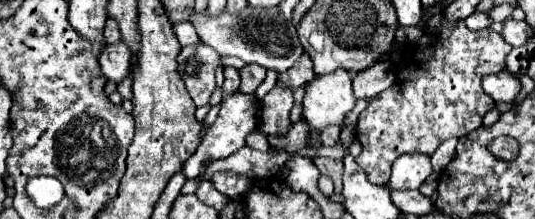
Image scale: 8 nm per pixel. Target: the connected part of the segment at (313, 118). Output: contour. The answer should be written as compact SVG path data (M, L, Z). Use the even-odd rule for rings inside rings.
M344 69L318 75L308 83L302 103L302 117L312 131L322 133L330 125L342 127L348 113L356 105L356 97L352 93L352 75Z

